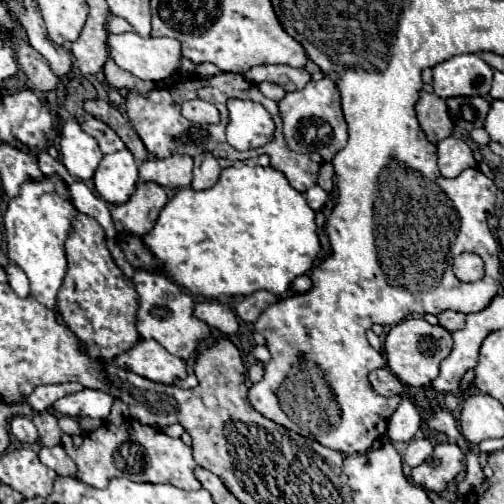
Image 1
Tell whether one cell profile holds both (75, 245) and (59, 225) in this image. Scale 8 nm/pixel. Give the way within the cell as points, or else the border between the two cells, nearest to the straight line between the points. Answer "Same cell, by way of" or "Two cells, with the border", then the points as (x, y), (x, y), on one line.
Two cells, with the border (58, 314), (58, 294), (67, 272), (65, 243), (68, 236), (73, 234), (73, 221), (75, 221), (79, 213)

